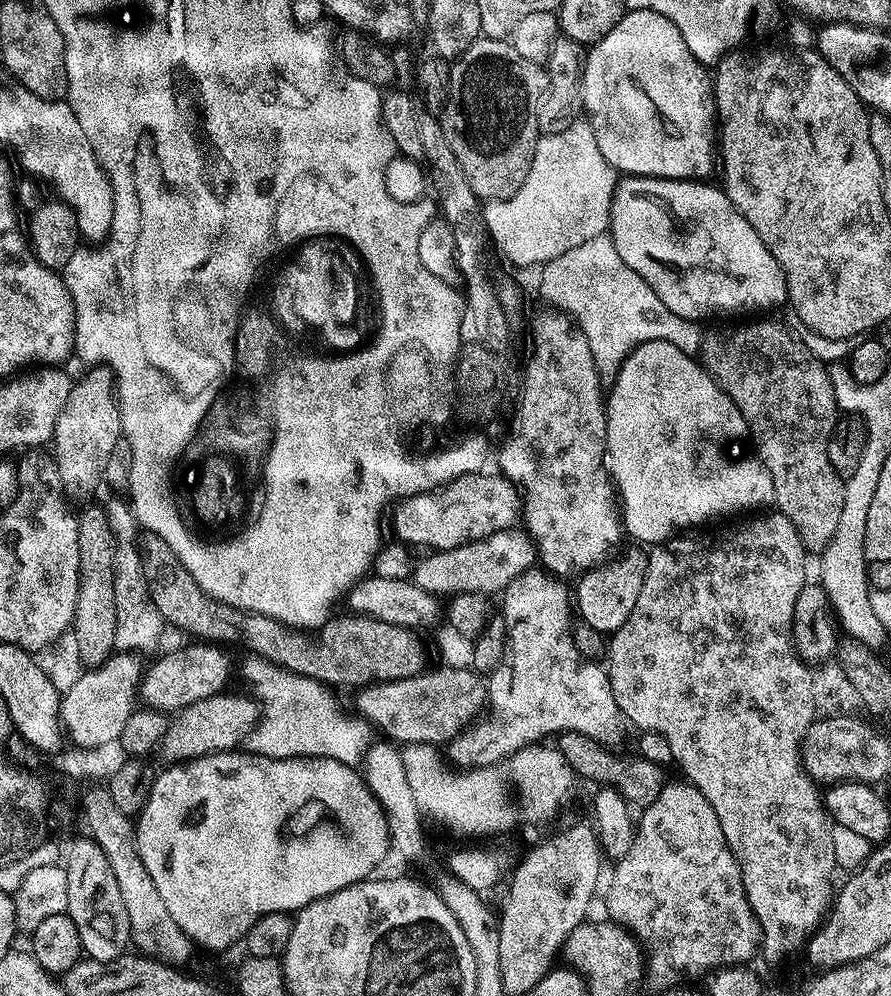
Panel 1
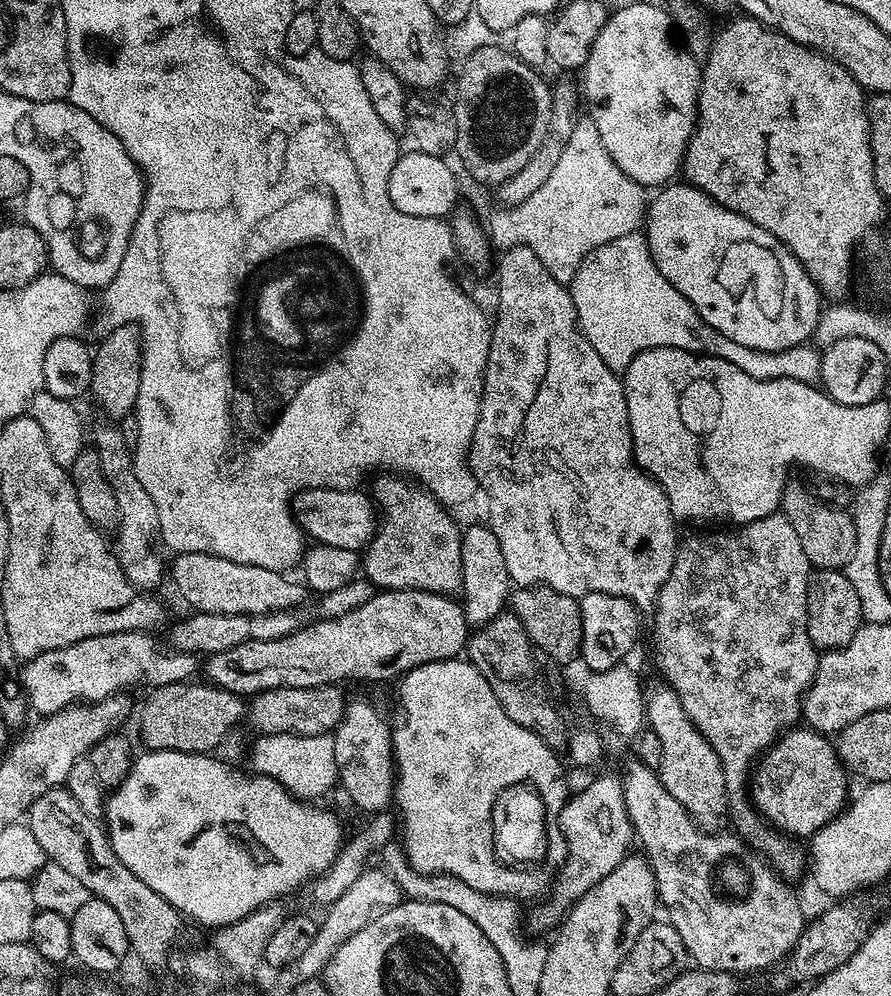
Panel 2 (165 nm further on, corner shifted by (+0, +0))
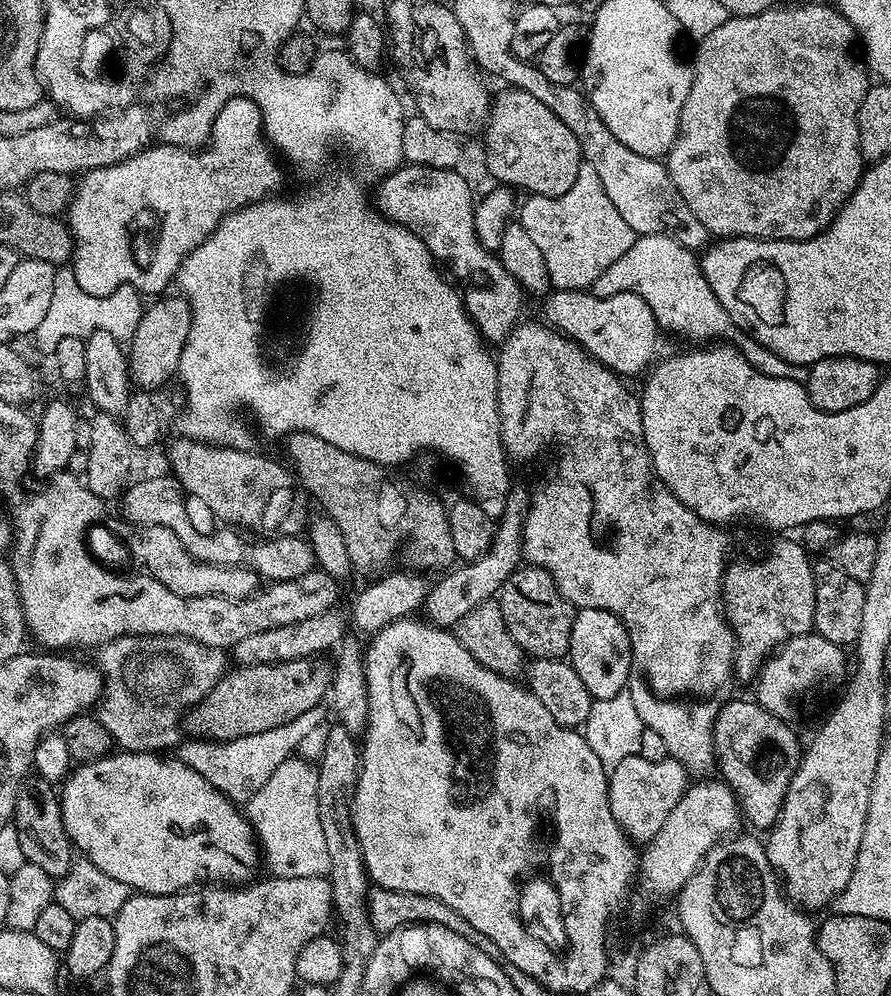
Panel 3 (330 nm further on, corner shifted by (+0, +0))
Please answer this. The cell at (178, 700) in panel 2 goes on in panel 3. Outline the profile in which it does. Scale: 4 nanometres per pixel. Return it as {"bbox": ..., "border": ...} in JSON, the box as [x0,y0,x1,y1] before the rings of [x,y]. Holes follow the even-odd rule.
{"bbox":[191,659,334,742],"border":[[[327,659],[236,666],[233,672],[232,669],[225,671],[210,694],[206,694],[206,698],[192,709],[191,733],[198,738],[219,742],[242,738],[246,734],[262,734],[262,730],[274,730],[274,726],[282,726],[282,722],[298,718],[298,714],[318,706],[329,695],[334,668],[324,660]]]}

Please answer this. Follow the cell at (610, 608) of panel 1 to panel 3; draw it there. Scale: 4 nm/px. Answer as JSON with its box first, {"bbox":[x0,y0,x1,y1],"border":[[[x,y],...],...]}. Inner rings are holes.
{"bbox":[567,608,632,700],"border":[[[582,608],[572,617],[567,659],[578,670],[578,678],[586,682],[593,700],[614,698],[628,687],[632,665],[632,643],[626,626],[612,612],[601,608]]]}

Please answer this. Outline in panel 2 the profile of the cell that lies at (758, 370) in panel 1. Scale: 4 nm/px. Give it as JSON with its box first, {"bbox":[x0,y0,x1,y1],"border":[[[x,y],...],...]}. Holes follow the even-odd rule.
{"bbox":[782,482,856,569],"border":[[[789,482],[784,485],[782,515],[788,519],[790,526],[794,526],[798,542],[802,542],[802,550],[813,569],[843,569],[844,564],[850,562],[850,554],[854,554],[856,531],[851,515],[843,507],[825,502],[812,492],[804,492],[802,485]]]}

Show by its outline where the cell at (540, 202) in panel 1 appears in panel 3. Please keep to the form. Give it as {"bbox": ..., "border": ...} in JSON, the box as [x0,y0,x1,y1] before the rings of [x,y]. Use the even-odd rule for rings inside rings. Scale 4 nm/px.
{"bbox":[518,167,637,292],"border":[[[581,167],[578,178],[570,190],[561,196],[534,196],[519,205],[518,222],[538,245],[542,258],[546,258],[546,270],[553,289],[561,292],[588,290],[630,246],[634,246],[637,234],[626,226],[622,214],[602,186],[602,178],[594,169]]]}

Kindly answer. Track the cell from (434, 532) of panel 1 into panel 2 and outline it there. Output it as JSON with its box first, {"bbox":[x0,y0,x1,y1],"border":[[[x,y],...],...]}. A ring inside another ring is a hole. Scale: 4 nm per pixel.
{"bbox":[292,488,378,553],"border":[[[305,488],[292,497],[292,515],[309,541],[359,553],[376,536],[378,508],[367,491],[356,488]]]}

